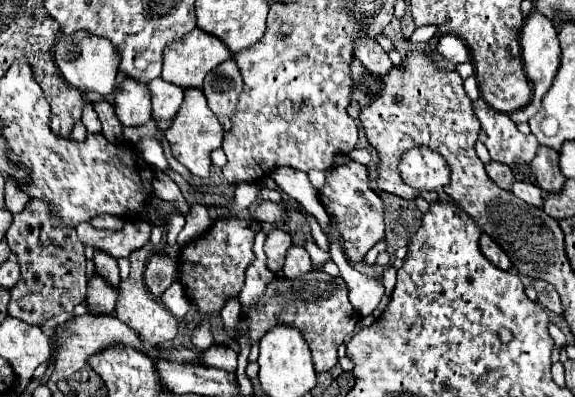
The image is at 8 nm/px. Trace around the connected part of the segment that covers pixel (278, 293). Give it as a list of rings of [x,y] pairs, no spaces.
[[[309,271],[299,279],[275,279],[267,287],[267,293],[259,301],[257,309],[247,313],[247,319],[251,343],[259,341],[277,323],[299,327],[311,347],[315,371],[323,373],[337,363],[337,347],[345,341],[349,333],[353,333],[359,315],[349,301],[349,287],[345,285],[343,277],[331,277],[325,271]]]

